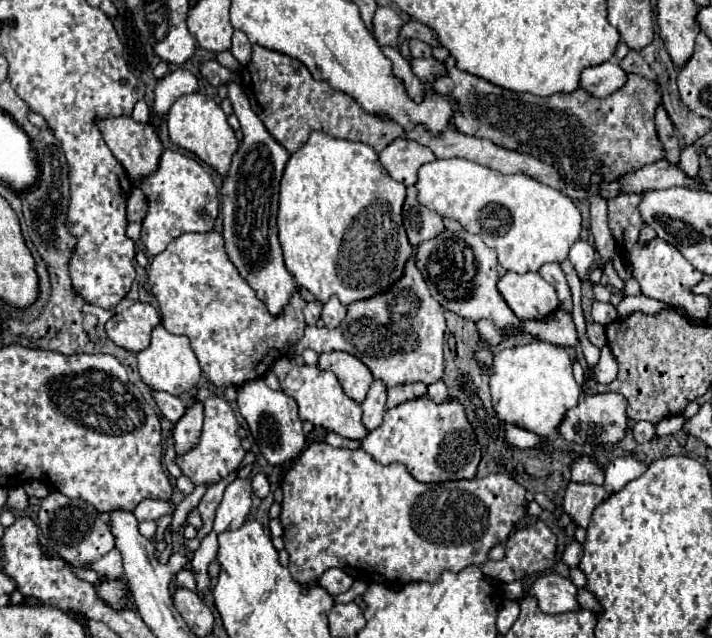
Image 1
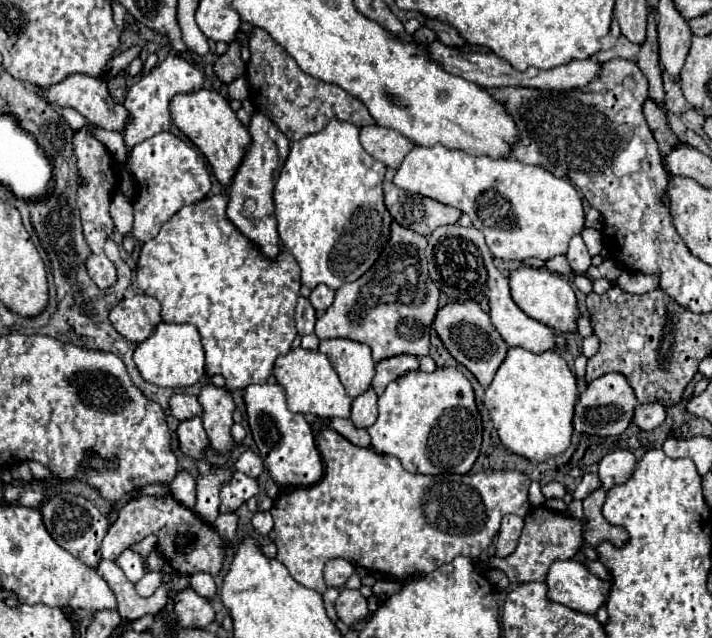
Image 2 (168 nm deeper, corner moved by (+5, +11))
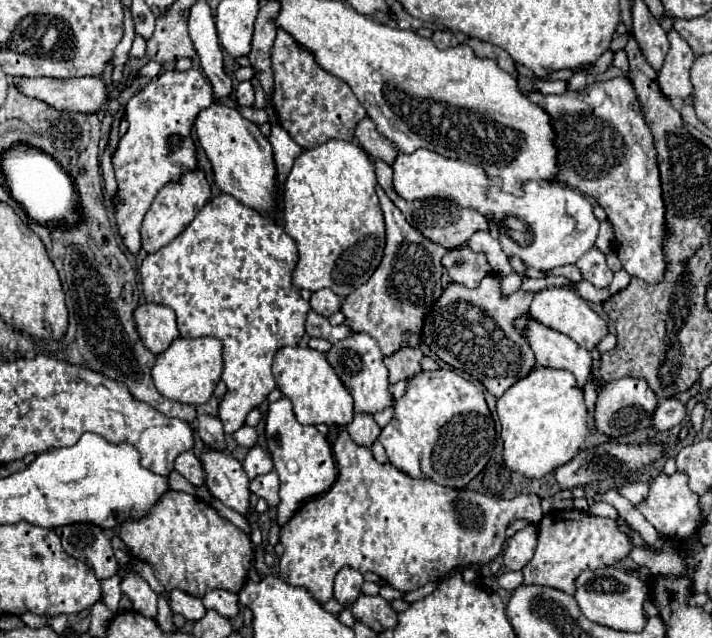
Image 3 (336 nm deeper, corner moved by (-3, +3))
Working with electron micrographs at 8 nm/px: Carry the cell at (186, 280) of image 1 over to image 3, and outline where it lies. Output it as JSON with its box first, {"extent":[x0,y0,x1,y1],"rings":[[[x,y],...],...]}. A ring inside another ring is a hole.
{"extent":[139,194,311,434],"rings":[[[219,194],[203,206],[203,210],[181,236],[161,250],[149,254],[139,268],[145,300],[173,308],[183,338],[213,336],[223,342],[225,370],[221,380],[227,384],[227,388],[237,388],[233,392],[229,390],[219,406],[219,420],[225,426],[225,434],[239,430],[245,424],[245,416],[277,388],[271,374],[271,362],[277,348],[297,346],[305,334],[305,318],[311,306],[291,284],[295,264],[295,240],[285,234],[279,222],[241,204],[229,194]]]}

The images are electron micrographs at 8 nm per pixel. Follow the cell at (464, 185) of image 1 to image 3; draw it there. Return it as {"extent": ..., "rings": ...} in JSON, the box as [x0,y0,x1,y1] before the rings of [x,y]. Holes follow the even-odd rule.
{"extent":[391,148,599,270],"rings":[[[419,148],[413,154],[399,154],[391,168],[393,168],[393,188],[401,198],[405,198],[405,200],[447,198],[447,200],[455,200],[463,208],[475,208],[475,210],[483,212],[491,220],[489,232],[491,232],[491,236],[495,236],[501,242],[503,252],[507,256],[519,256],[525,264],[529,264],[537,270],[551,270],[555,266],[575,264],[587,250],[591,250],[595,246],[595,238],[599,232],[599,220],[593,214],[593,206],[581,192],[575,192],[567,184],[527,182],[523,196],[505,194],[505,192],[501,192],[499,180],[487,178],[483,168],[461,162],[461,160],[451,160],[451,158],[439,156],[437,152],[431,152],[425,148]]]}

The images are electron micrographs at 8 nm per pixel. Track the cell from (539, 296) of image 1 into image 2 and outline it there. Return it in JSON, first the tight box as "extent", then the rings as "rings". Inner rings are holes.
{"extent":[509,264,579,332],"rings":[[[525,264],[517,266],[511,274],[509,274],[509,288],[511,288],[511,298],[515,300],[515,304],[533,320],[563,330],[563,332],[575,332],[575,320],[579,318],[579,310],[577,310],[577,300],[575,300],[575,292],[569,286],[569,282],[565,278],[561,278],[555,272],[549,272],[547,268],[529,268]]]}

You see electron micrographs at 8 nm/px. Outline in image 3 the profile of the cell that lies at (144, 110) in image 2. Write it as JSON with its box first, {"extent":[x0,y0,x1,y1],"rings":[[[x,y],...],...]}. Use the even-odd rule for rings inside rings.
{"extent":[113,68,213,254],"rings":[[[195,68],[185,72],[163,72],[129,100],[125,108],[129,128],[113,152],[119,196],[119,200],[113,202],[113,208],[119,234],[131,254],[137,254],[141,250],[139,230],[157,192],[169,182],[179,182],[185,172],[197,170],[195,142],[191,134],[193,122],[197,114],[211,104],[213,90],[205,74]]]}

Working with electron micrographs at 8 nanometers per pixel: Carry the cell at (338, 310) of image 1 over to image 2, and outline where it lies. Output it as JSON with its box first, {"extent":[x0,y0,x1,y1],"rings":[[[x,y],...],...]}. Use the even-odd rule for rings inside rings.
{"extent":[309,284,335,312],"rings":[[[319,284],[309,296],[309,300],[317,312],[325,312],[333,304],[333,298],[335,298],[335,292],[331,288],[327,288],[325,284]]]}

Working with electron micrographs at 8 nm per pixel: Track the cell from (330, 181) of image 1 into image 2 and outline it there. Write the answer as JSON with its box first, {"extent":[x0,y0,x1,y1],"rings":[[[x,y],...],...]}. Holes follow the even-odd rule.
{"extent":[273,118,393,290],"rings":[[[335,118],[321,132],[291,142],[291,152],[275,184],[273,202],[281,246],[295,256],[301,268],[301,284],[311,290],[317,288],[317,284],[327,284],[331,290],[339,290],[343,284],[361,278],[377,262],[391,238],[393,222],[393,216],[383,202],[381,184],[385,172],[387,166],[363,150],[359,142],[359,128],[351,122]]]}

